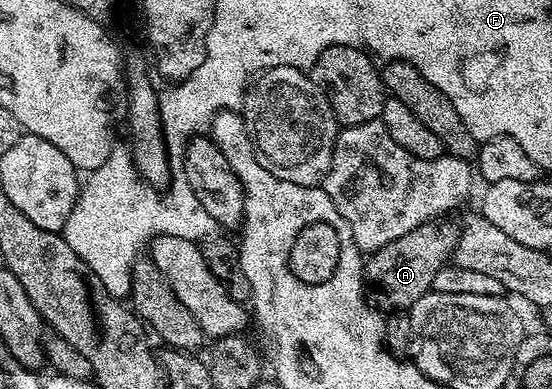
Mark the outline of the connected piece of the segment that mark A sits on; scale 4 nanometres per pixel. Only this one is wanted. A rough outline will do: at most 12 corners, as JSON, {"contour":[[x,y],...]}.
{"contour":[[458,221],[420,224],[366,257],[382,313],[408,311],[452,261]]}

